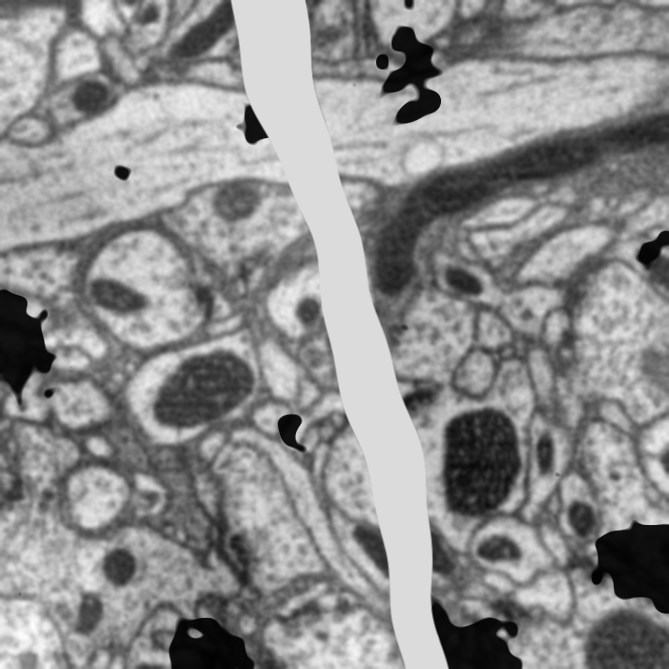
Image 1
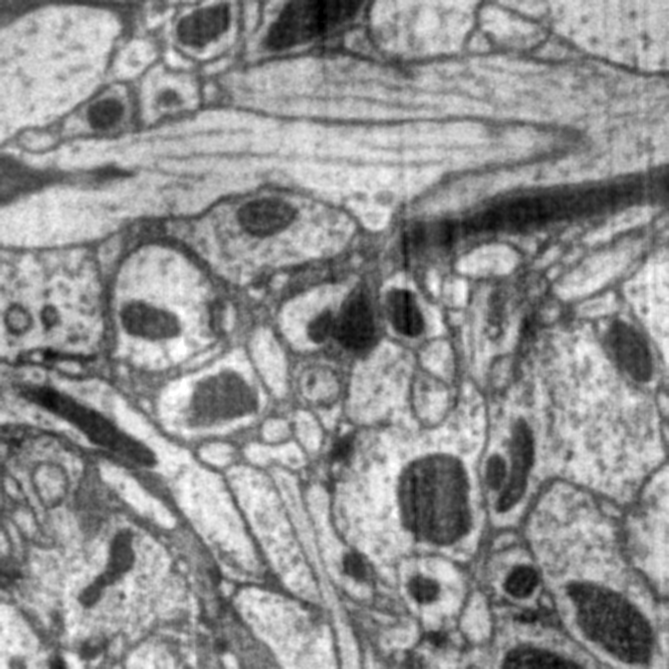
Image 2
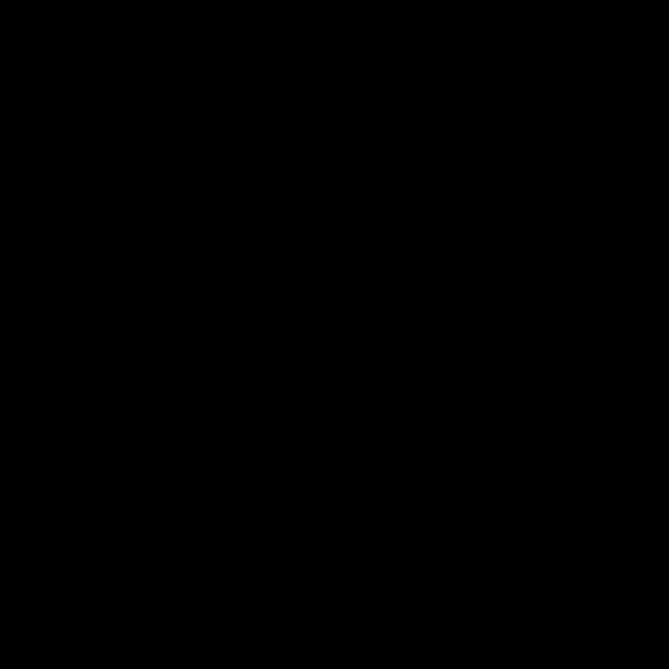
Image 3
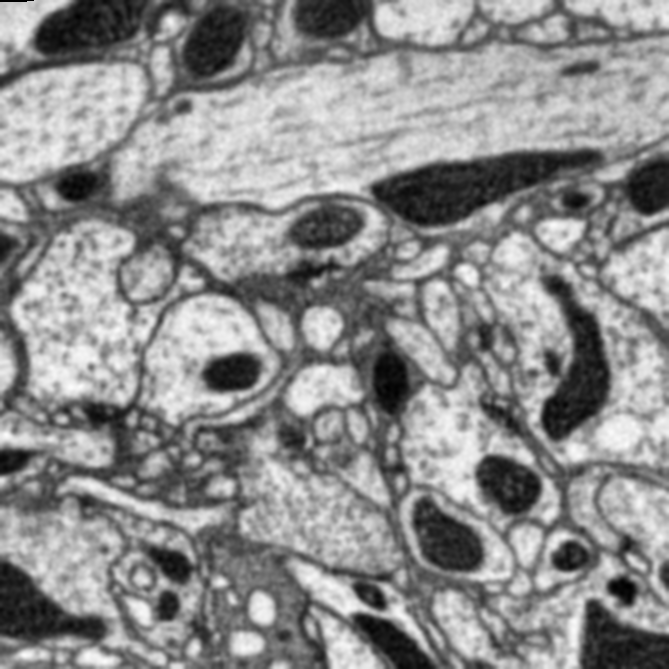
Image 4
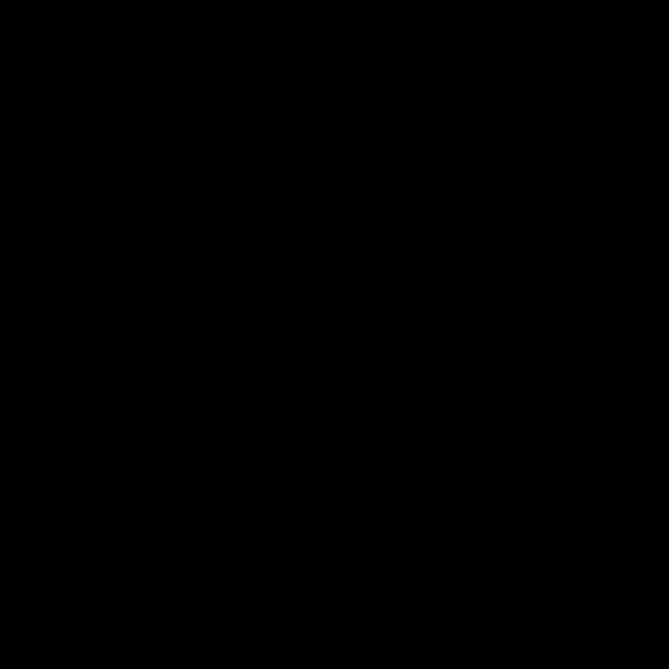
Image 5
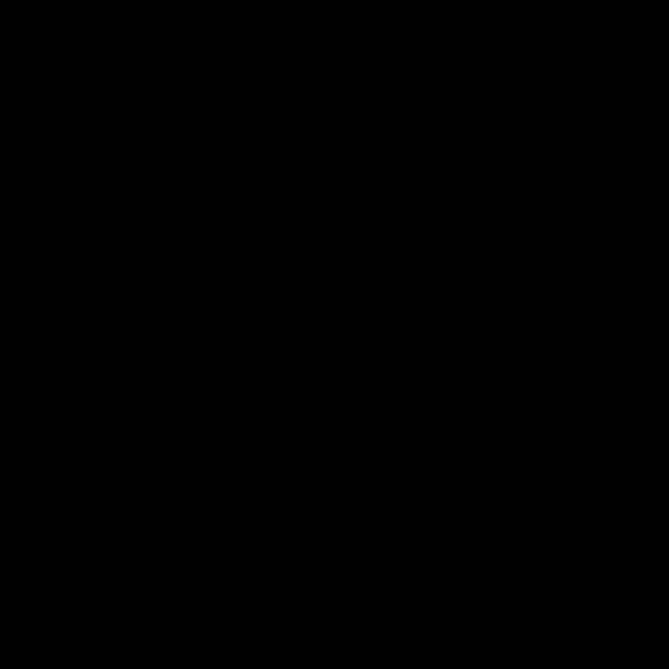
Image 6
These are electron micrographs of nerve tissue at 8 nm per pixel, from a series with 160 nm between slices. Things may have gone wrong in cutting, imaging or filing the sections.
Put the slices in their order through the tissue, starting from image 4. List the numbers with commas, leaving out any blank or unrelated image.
4, 2, 1

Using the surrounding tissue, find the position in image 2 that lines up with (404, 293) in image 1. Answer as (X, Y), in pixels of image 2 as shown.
(364, 331)

